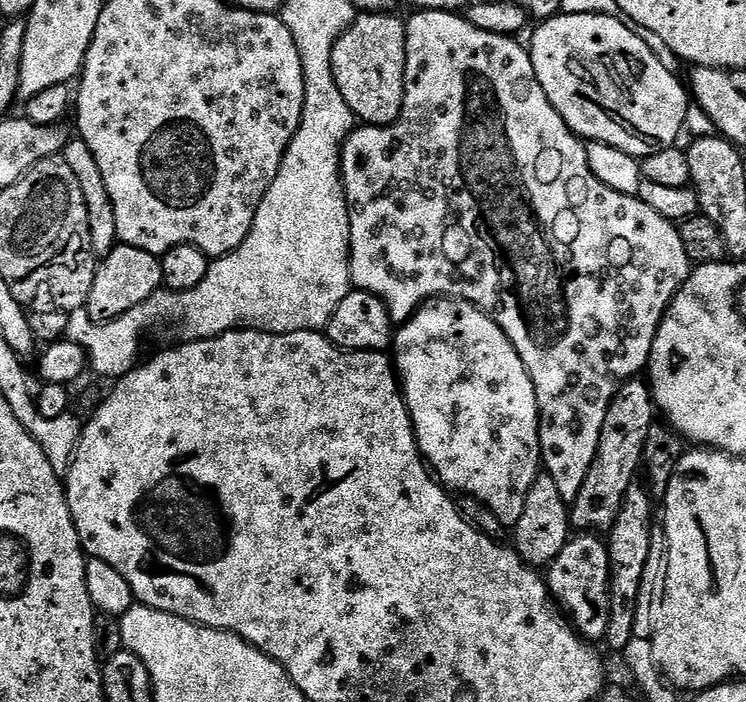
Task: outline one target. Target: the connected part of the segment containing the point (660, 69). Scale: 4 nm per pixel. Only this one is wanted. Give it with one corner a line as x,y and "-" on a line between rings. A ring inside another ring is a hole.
561,14
535,27
536,33
530,43
534,74
546,98
550,98
550,106
558,110
568,129
581,141
605,144
635,158
657,156
668,148
677,147
676,139
680,131
685,131
688,122
690,94
685,81
683,84
648,49
649,41
639,31
633,30
623,19
598,14

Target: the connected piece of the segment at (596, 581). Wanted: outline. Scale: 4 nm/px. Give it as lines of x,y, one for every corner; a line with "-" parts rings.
575,535
569,539
566,547
558,554
558,558
554,558
554,562
549,564
546,569
549,597
555,601
558,608
558,603
560,603
561,609
559,608
559,611
566,617
567,623
588,642
603,641
606,634
606,622
608,621
608,545
601,537
599,540
596,536
599,535

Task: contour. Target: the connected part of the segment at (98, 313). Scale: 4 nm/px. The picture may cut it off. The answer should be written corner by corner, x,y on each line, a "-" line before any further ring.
117,243
116,247
97,263
94,286
86,301
86,311
94,324
109,324
122,314
142,306
154,293
161,291
164,279
160,274
160,262
146,250
138,250
129,244

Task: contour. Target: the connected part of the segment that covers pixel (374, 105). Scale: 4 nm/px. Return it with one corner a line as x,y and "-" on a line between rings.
364,14
338,38
332,51
334,82
357,121
368,126
393,124
400,119
404,101
406,27
394,14

